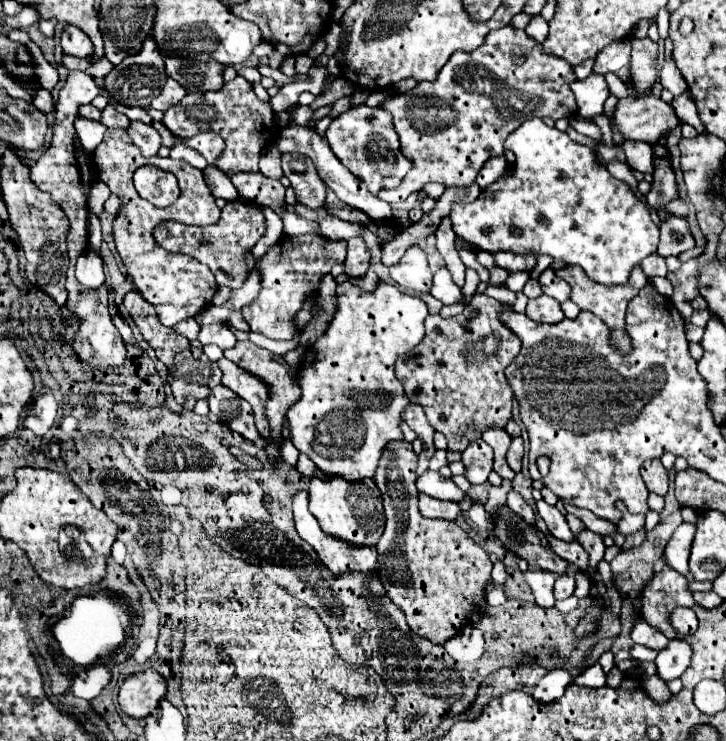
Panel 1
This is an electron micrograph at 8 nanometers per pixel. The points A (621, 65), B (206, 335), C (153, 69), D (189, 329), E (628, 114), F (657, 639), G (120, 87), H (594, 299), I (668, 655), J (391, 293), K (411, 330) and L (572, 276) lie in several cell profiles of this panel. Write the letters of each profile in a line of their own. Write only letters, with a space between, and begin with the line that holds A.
A
B
C G
D
E
F
H L
I
J K

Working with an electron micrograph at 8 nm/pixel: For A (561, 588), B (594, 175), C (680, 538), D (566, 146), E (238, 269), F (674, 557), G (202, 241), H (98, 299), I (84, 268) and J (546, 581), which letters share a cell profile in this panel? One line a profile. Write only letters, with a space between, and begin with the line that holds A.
A
B D
C F
E G
H
I
J

